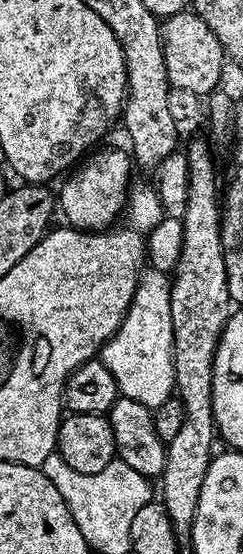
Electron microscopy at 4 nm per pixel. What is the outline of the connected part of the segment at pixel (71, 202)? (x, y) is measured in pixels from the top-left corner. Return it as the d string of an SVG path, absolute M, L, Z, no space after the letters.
M122 148L123 150L100 149L90 152L60 182L62 185L61 193L59 189L59 213L60 216L62 213L69 220L66 222L72 228L86 231L104 231L110 228L122 216L127 204L131 188L129 172L135 169L134 162L124 148Z

